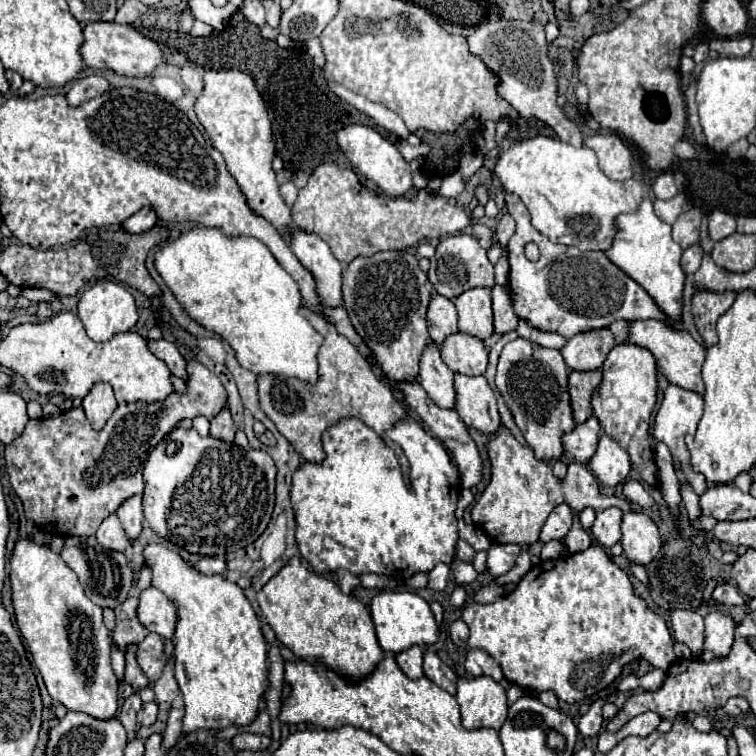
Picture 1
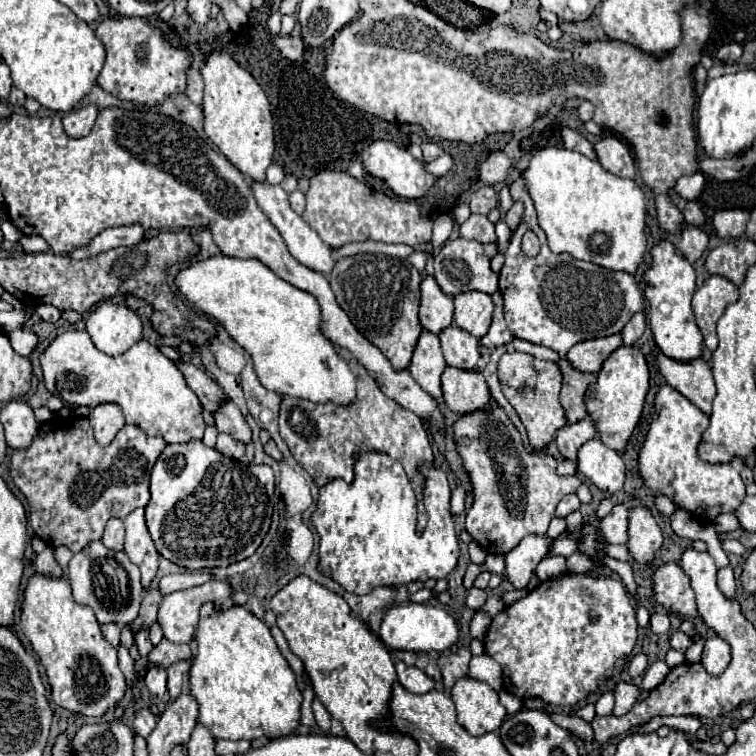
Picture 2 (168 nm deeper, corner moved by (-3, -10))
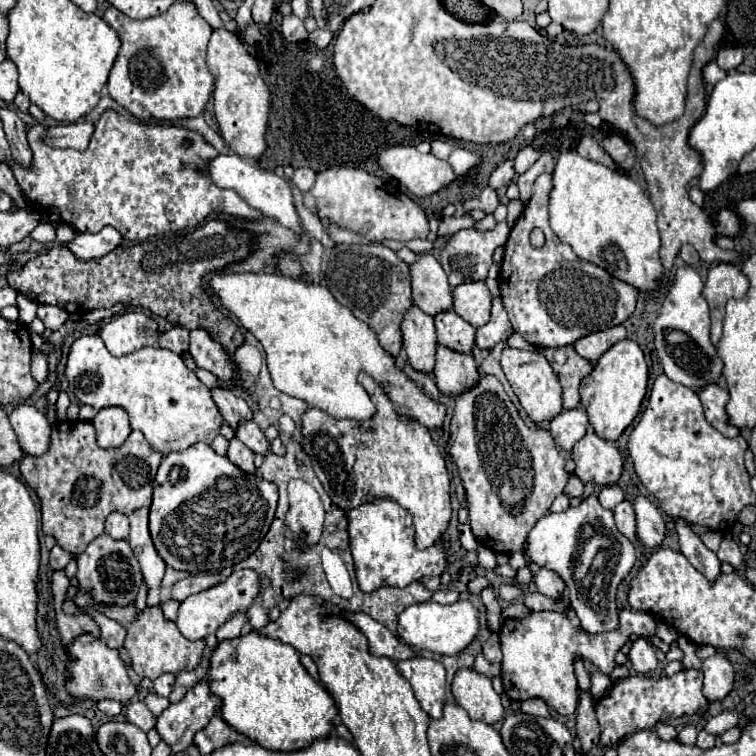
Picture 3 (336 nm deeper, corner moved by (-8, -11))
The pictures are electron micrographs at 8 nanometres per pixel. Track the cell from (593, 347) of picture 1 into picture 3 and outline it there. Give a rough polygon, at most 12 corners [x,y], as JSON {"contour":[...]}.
{"contour":[[625,326],[575,342],[575,352],[595,364],[625,338]]}

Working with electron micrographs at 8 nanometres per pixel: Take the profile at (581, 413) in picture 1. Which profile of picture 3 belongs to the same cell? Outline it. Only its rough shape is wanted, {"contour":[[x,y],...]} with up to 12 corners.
{"contour":[[573,346],[545,348],[563,386],[563,408],[581,404],[579,384],[593,366]]}

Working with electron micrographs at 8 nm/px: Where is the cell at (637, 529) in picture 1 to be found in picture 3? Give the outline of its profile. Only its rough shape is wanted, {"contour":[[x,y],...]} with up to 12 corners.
{"contour":[[645,498],[633,502],[637,538],[645,548],[659,548],[665,522]]}

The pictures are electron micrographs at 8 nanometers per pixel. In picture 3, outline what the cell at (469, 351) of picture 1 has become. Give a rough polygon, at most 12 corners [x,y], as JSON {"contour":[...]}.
{"contour":[[453,310],[435,320],[437,340],[461,354],[471,354],[475,328]]}

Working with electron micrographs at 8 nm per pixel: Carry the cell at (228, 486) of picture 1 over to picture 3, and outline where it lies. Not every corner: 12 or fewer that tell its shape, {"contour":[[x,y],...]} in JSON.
{"contour":[[197,442],[153,482],[159,556],[189,574],[249,558],[277,486]]}

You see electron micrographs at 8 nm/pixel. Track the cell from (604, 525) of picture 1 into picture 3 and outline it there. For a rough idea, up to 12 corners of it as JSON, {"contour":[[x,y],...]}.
{"contour":[[623,500],[613,510],[617,530],[635,536],[635,512],[631,502]]}

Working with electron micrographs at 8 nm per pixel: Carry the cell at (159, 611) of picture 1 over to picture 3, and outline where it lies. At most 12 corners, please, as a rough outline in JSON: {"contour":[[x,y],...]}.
{"contour":[[233,572],[225,582],[191,594],[175,624],[203,640],[231,614],[247,610],[259,574]]}

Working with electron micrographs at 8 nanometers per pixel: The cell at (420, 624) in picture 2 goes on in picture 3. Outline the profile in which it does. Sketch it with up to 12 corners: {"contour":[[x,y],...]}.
{"contour":[[465,598],[399,614],[397,634],[417,650],[455,656],[479,630]]}

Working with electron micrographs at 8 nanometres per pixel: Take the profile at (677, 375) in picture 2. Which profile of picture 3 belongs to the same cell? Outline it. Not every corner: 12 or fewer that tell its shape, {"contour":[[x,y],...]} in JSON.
{"contour":[[719,384],[697,390],[707,422],[725,436],[739,430],[727,424],[725,404],[729,392]]}

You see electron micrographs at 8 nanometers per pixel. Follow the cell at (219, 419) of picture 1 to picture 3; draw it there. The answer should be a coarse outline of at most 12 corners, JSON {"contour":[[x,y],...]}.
{"contour":[[239,440],[229,442],[227,458],[253,474],[253,452]]}

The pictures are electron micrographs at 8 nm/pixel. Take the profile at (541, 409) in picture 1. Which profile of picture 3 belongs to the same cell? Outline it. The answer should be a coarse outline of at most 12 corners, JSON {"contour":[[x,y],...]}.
{"contour":[[505,348],[501,368],[533,424],[563,410],[543,354]]}

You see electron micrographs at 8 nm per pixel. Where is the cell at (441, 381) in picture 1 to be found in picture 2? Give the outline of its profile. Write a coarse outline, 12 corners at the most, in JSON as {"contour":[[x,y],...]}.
{"contour":[[422,329],[410,375],[426,393],[442,397],[446,369],[438,335]]}

